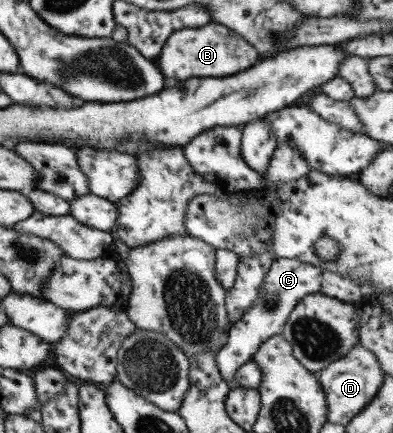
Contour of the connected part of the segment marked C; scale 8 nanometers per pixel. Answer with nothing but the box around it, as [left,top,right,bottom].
[216,257,365,389]

